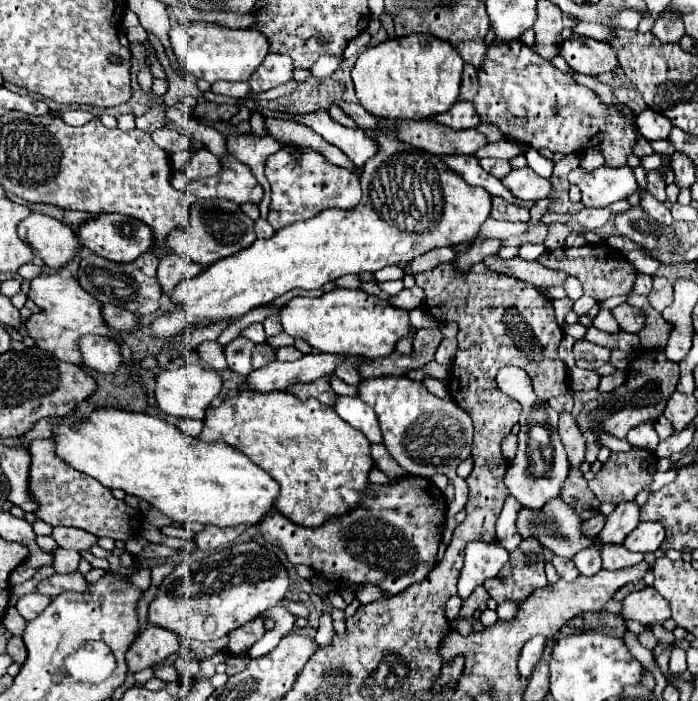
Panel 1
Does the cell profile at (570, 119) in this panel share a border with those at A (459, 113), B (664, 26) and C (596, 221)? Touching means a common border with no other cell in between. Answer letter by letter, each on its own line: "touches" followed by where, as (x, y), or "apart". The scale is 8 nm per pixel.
A: touches (476, 111)
B: apart
C: apart

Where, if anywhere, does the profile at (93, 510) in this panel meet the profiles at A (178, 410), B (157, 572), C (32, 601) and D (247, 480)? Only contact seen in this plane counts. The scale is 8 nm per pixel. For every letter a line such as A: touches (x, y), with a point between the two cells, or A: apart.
A: apart
B: apart
C: apart
D: touches (76, 468)

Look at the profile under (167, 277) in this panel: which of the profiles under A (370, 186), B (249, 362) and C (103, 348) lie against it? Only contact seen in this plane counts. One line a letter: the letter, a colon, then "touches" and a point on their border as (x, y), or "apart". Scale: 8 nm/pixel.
A: touches (186, 280)
B: apart
C: apart

